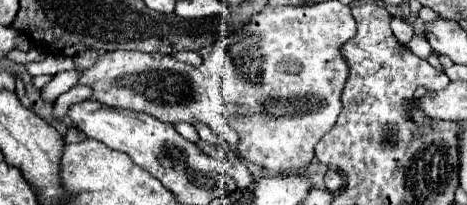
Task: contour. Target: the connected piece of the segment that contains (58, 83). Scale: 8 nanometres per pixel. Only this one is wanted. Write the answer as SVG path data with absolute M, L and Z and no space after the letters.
M64 70L52 76L52 80L42 88L42 100L44 102L54 102L60 94L68 92L74 84L78 82L78 72L76 70Z

